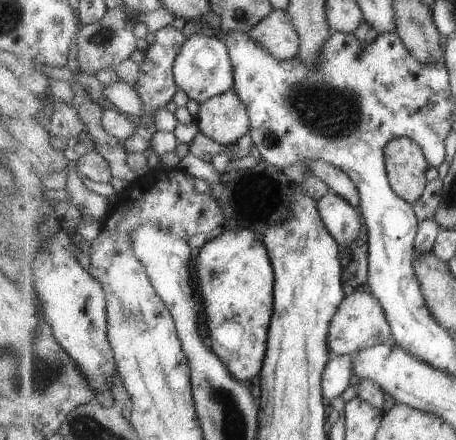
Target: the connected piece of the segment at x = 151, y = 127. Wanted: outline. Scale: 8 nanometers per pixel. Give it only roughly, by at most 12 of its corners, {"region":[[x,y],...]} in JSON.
{"region":[[171,23],[145,51],[135,90],[143,115],[123,142],[144,152],[158,130],[154,114],[179,89],[174,62],[189,36]]}

